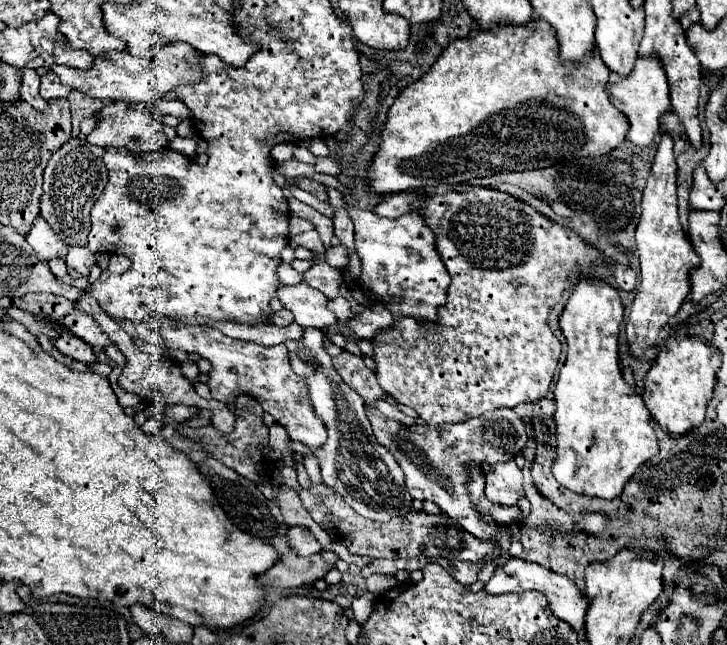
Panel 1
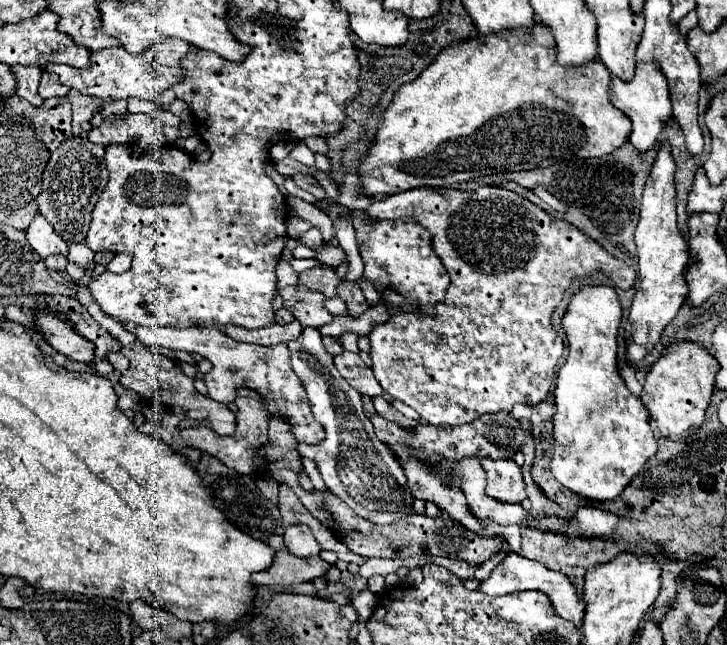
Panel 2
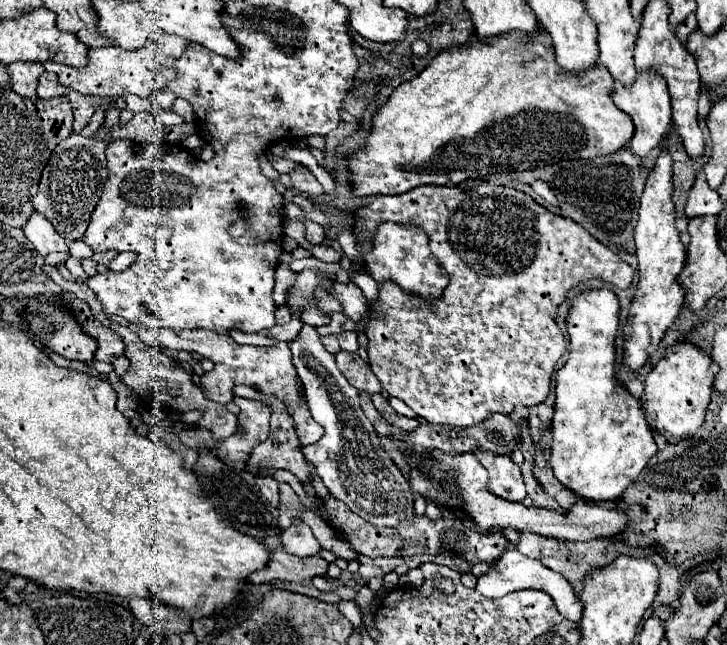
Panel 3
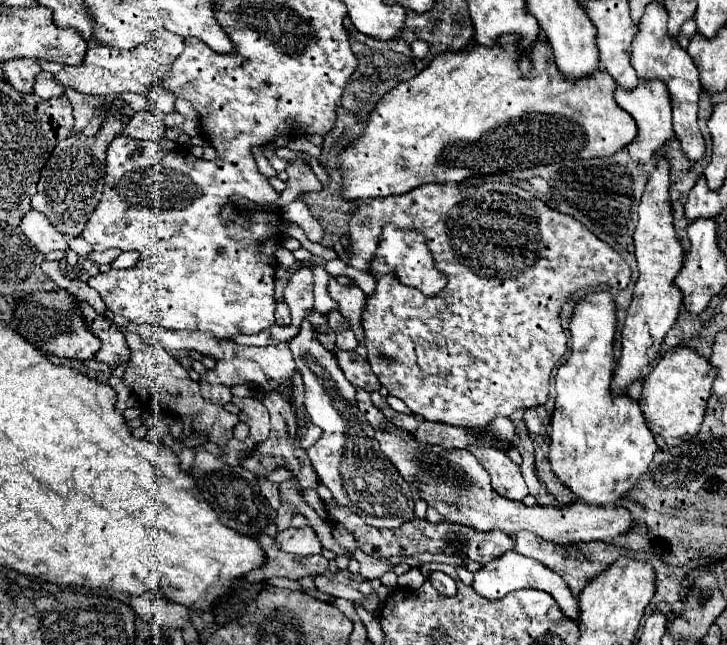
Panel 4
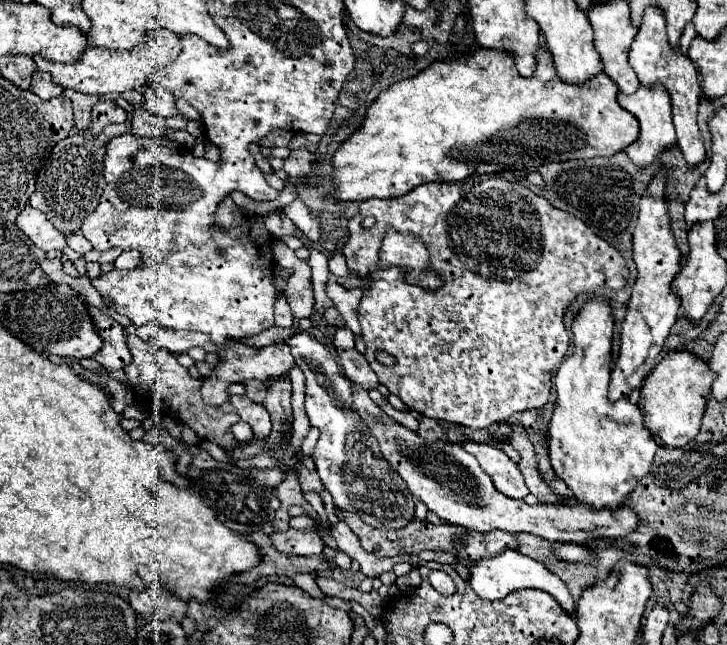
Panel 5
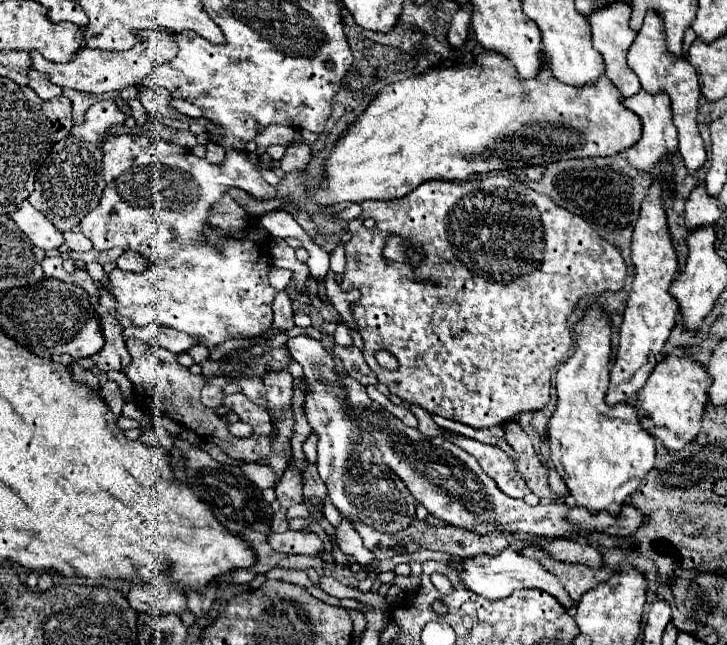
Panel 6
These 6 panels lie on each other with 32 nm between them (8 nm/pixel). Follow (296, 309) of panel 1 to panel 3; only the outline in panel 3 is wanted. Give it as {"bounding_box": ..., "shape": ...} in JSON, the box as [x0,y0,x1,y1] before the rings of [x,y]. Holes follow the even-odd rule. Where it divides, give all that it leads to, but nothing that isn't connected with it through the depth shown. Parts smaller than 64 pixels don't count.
{"bounding_box":[302,304,330,326],"shape":[[[312,304],[312,306],[304,308],[304,312],[302,312],[302,322],[310,324],[310,326],[322,326],[322,324],[328,324],[328,322],[330,322],[330,316],[324,314],[324,312],[320,312],[320,310],[316,308],[316,304]]]}

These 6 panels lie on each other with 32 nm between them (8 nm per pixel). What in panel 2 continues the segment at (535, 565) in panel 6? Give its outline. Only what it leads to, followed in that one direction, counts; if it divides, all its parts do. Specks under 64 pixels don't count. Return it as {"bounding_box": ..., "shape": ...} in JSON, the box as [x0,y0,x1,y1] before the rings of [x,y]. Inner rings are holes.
{"bounding_box":[478,552,584,626],"shape":[[[508,552],[504,556],[504,560],[492,570],[492,574],[486,580],[480,582],[478,590],[484,592],[486,596],[504,596],[504,594],[510,594],[510,592],[520,592],[520,590],[540,590],[540,592],[548,594],[548,598],[552,600],[552,606],[554,606],[556,614],[560,614],[564,620],[574,622],[576,626],[582,624],[584,602],[578,596],[572,582],[564,574],[548,570],[544,564],[540,564],[536,560],[526,560],[524,556],[520,556],[516,552]]]}

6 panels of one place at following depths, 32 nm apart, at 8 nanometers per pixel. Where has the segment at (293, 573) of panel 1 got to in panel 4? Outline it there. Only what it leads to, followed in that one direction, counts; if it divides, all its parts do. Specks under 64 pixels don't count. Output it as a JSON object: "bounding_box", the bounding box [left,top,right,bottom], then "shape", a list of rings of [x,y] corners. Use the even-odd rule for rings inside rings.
{"bounding_box":[238,534,328,584],"shape":[[[260,534],[256,540],[264,548],[266,562],[260,566],[260,570],[256,568],[256,570],[244,574],[244,578],[238,578],[240,582],[252,584],[252,582],[262,582],[272,576],[286,576],[286,578],[298,580],[302,576],[314,576],[314,574],[322,574],[328,570],[328,560],[322,554],[300,558],[300,556],[292,556],[292,554],[278,550],[270,536]]]}

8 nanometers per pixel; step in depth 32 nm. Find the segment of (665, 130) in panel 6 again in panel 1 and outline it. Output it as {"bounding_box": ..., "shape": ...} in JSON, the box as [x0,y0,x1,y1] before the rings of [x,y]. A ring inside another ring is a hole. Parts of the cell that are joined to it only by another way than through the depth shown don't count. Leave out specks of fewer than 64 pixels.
{"bounding_box":[608,58,670,148],"shape":[[[638,58],[632,74],[626,78],[610,74],[608,94],[610,94],[612,104],[626,114],[628,122],[632,122],[630,132],[628,132],[628,140],[632,144],[636,144],[638,148],[650,146],[654,142],[654,138],[660,134],[660,118],[670,112],[670,92],[668,92],[668,82],[662,72],[660,60]]]}

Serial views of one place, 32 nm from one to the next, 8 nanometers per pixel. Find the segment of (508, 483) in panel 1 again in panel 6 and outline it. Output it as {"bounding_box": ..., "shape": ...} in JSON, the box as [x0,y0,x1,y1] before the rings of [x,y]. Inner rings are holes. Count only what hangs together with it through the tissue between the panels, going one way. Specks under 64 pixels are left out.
{"bounding_box":[440,428,530,498],"shape":[[[440,428],[440,434],[442,434],[442,438],[454,442],[456,446],[460,446],[468,454],[472,454],[478,460],[478,464],[482,466],[482,470],[498,484],[498,488],[504,494],[508,494],[510,498],[524,498],[526,494],[530,494],[530,488],[526,486],[522,476],[516,472],[512,460],[498,446],[488,446],[478,440],[456,434],[452,430],[444,430],[444,428]]]}

